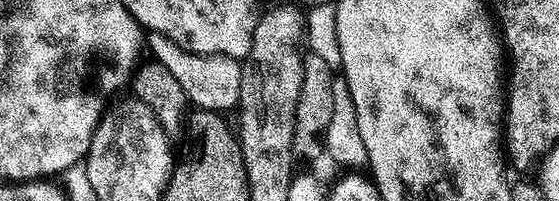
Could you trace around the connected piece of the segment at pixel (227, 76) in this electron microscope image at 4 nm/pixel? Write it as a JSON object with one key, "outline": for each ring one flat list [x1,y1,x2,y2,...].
{"outline":[[150,32,147,37,147,49,151,52,152,60,159,62,183,87,186,98,196,108,215,109,226,111,234,108,239,99,239,87,241,86,242,62,235,57,219,55,218,53,192,53,183,47,179,47,171,39,167,39,162,33]]}

